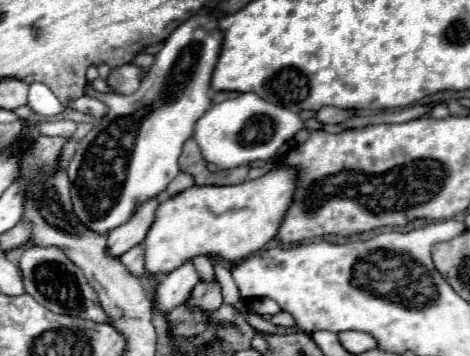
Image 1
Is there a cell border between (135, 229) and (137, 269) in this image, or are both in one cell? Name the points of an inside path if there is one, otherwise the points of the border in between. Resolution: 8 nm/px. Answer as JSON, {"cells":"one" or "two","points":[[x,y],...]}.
{"cells":"two","points":[[120,258],[125,253],[127,253],[127,251],[133,249],[133,247],[136,247],[138,244],[142,244]]}

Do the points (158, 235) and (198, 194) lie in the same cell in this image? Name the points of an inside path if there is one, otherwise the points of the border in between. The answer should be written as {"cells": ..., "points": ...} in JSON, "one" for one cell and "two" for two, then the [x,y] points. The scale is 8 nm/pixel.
{"cells":"one","points":[[182,208]]}

